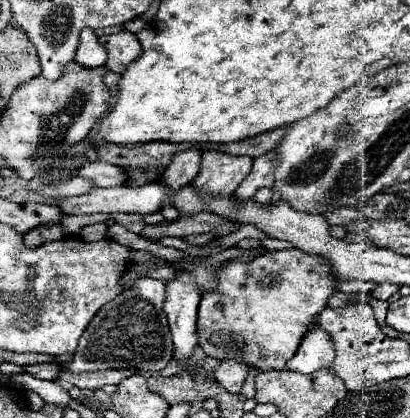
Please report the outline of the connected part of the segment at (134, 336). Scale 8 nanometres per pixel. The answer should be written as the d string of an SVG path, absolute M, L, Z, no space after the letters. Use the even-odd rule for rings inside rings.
M141 278L137 286L127 288L113 302L105 304L85 334L79 338L73 360L65 366L67 372L91 372L91 370L121 370L129 368L135 372L157 372L163 370L173 358L173 342L163 312L165 286L153 278Z

